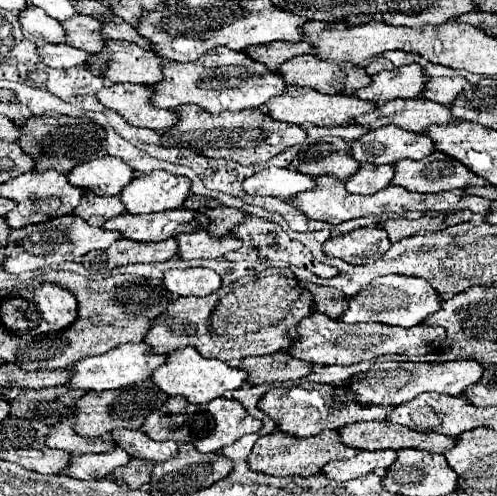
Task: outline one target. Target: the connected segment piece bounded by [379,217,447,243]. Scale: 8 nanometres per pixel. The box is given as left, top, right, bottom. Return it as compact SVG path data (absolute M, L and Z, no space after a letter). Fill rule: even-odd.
M421 217L421 219L387 219L387 221L381 221L379 223L381 229L387 231L389 235L389 241L399 241L399 239L405 239L405 237L411 237L411 235L417 235L425 229L445 229L445 221L441 217L437 219L429 219L429 217Z

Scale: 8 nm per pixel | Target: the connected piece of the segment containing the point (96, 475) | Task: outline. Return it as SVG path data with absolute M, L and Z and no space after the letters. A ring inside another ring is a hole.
M113 449L101 455L73 455L65 467L65 475L75 479L103 479L115 467L125 465L129 459L131 457L121 449Z

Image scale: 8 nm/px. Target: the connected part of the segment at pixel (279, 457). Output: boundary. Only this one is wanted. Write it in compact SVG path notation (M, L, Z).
M273 431L271 435L261 437L249 457L247 457L247 465L251 471L257 473L267 473L267 475L301 475L301 477L309 477L309 475L317 475L321 471L321 467L333 459L347 459L357 455L359 449L351 449L345 447L339 441L339 433L337 431L325 431L319 433L315 437L307 437L307 439L299 439L299 437L289 437L285 433Z

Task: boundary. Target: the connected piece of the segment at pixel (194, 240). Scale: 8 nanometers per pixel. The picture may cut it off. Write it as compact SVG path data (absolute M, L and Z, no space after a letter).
M199 229L193 233L181 233L175 237L177 241L177 257L187 259L217 259L229 251L241 247L241 241L235 237L211 237L207 231Z

